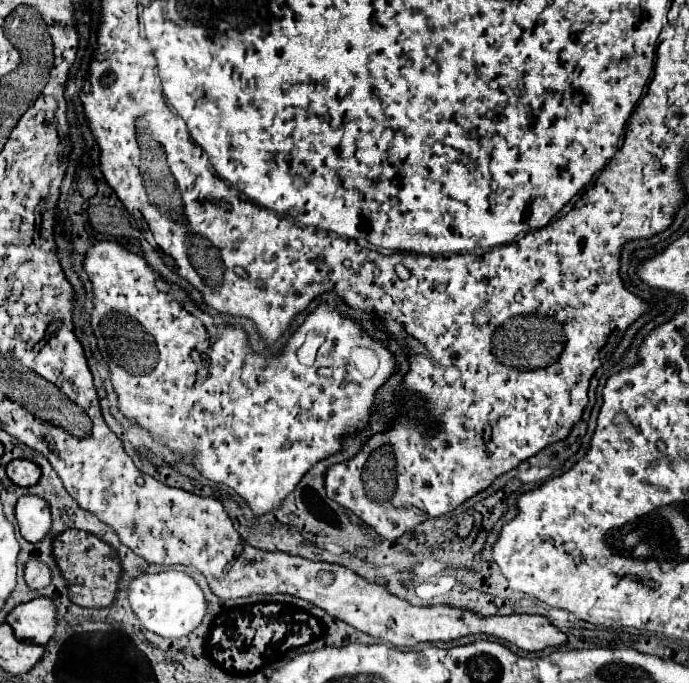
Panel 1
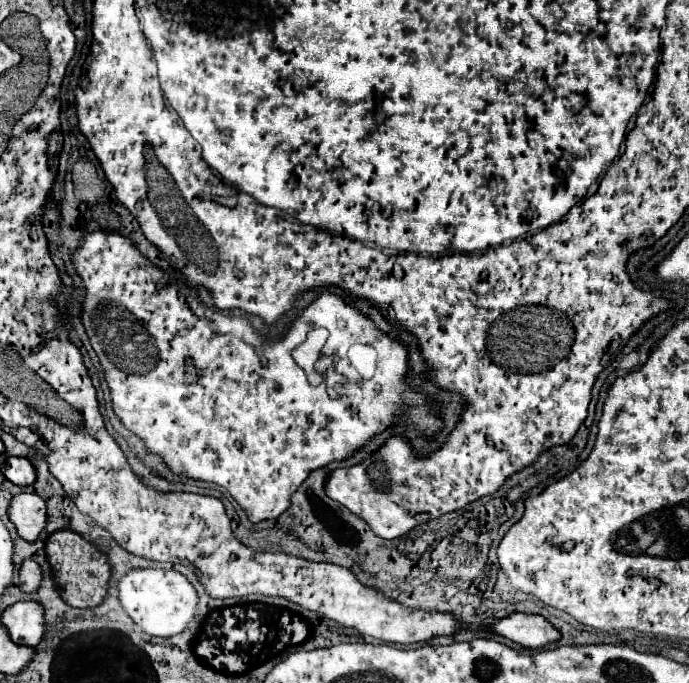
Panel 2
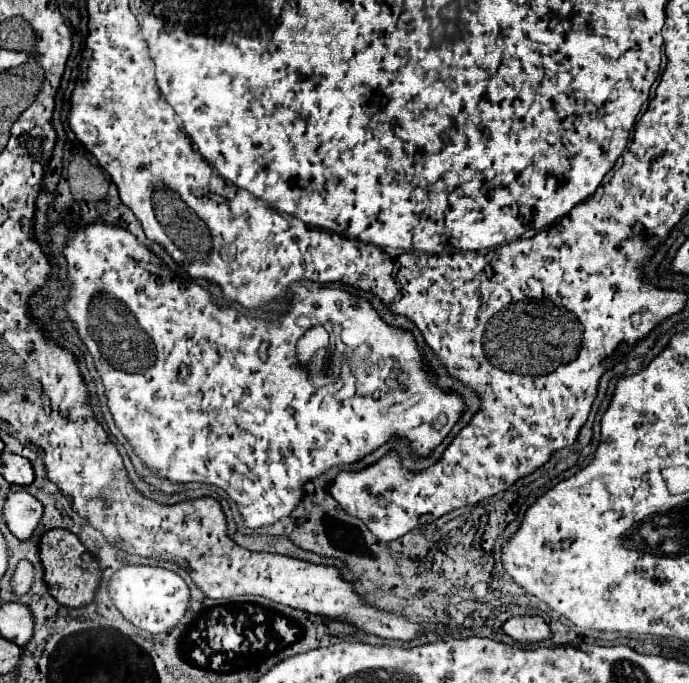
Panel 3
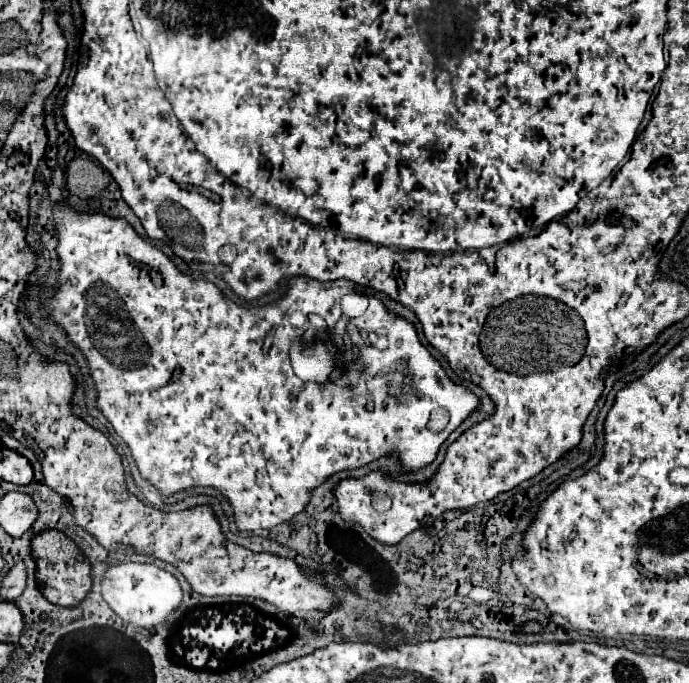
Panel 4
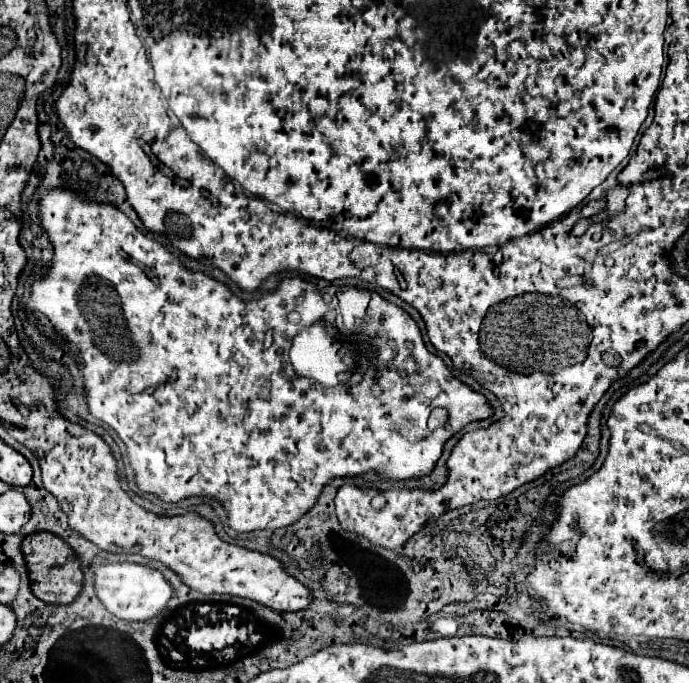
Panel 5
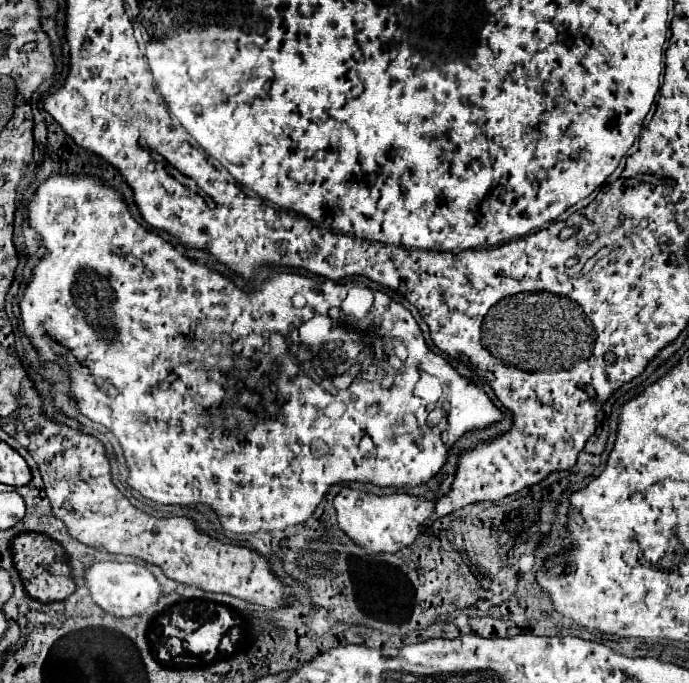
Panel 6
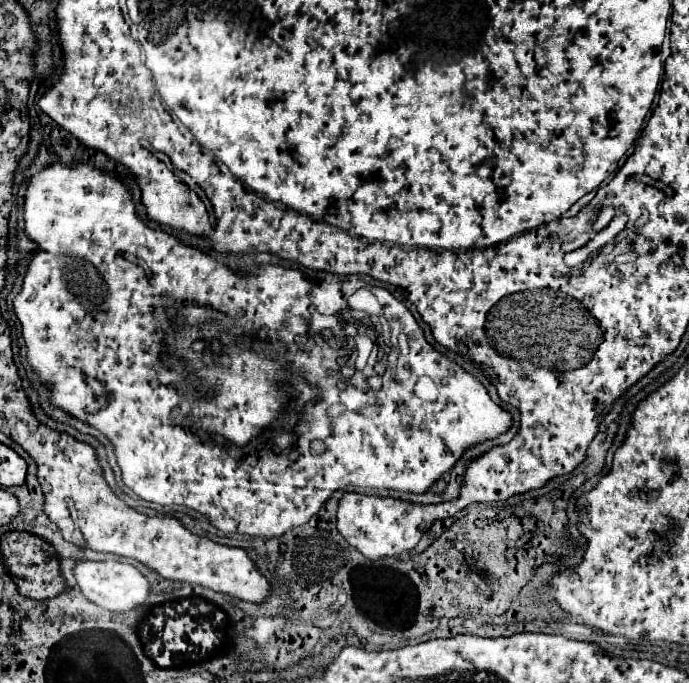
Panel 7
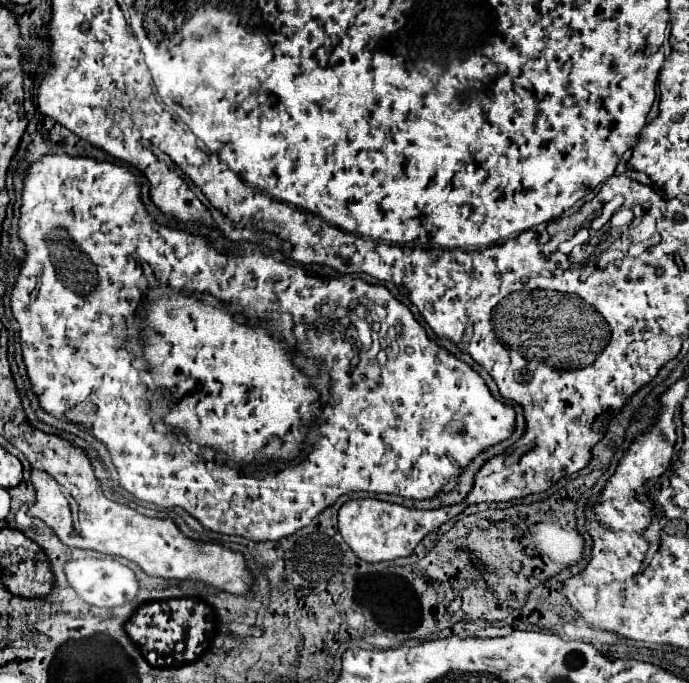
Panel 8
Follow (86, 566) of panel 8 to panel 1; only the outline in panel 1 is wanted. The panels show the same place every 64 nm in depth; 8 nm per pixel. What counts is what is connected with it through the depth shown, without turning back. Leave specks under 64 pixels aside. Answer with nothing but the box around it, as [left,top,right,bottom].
[130,572,208,638]

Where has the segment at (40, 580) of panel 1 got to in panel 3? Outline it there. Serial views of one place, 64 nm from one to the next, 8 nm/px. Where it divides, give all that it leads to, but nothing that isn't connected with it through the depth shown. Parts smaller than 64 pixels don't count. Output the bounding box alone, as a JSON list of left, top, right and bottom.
[12,560,34,596]

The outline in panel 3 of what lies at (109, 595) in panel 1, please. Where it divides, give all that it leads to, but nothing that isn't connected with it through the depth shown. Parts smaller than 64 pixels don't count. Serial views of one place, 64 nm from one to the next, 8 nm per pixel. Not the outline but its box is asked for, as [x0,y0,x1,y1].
[40,530,102,608]

